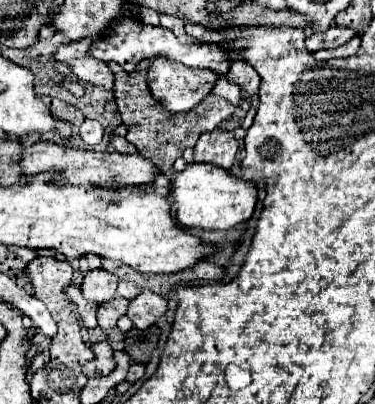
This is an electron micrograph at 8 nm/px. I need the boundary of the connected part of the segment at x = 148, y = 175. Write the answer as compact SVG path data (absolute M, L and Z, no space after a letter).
M23 143L23 159L21 159L21 171L23 177L33 177L39 173L45 173L49 169L58 169L68 172L69 181L65 184L72 185L103 185L103 187L127 187L127 185L145 185L153 183L157 175L161 175L157 163L145 159L143 155L121 155L117 151L113 153L101 153L101 151L85 151L85 149L69 149L57 143L35 143L27 145Z

